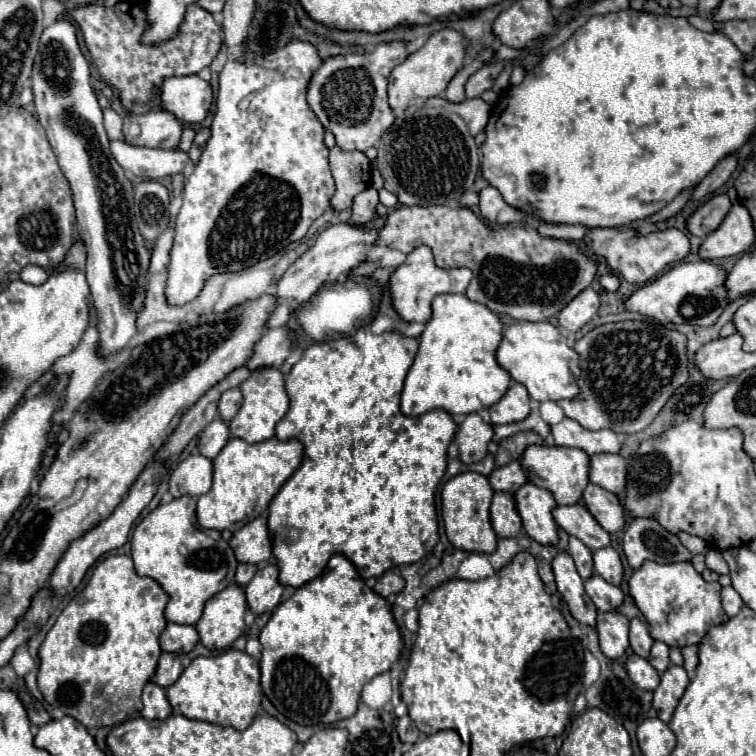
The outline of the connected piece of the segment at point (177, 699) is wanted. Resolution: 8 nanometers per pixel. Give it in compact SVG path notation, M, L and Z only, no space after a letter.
M229 648L227 652L221 652L217 656L197 656L179 676L179 680L167 688L167 700L173 708L173 714L181 714L185 718L193 720L203 720L211 724L221 724L221 726L231 726L235 730L245 730L253 718L261 709L263 692L259 686L259 662L249 656L247 652Z

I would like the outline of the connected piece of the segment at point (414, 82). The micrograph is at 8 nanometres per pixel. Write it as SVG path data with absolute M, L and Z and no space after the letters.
M443 28L439 32L433 32L429 36L429 40L421 46L421 50L417 50L415 54L407 56L405 62L401 62L389 76L389 106L391 110L403 110L407 108L407 104L415 98L433 98L439 96L449 80L455 76L455 72L461 68L463 56L465 56L465 48L463 48L463 34L451 30L451 28Z

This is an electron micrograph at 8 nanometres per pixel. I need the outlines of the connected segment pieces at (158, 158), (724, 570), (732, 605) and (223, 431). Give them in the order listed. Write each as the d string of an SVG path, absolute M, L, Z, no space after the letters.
M111 140L111 154L123 170L133 172L139 178L159 180L183 172L189 156L179 150L161 148L137 148L123 140Z
M710 549L705 554L705 564L707 568L712 571L715 571L719 575L729 574L728 565L722 557L721 553L717 550Z
M732 586L722 587L720 591L721 602L725 613L729 617L733 617L738 614L742 606L744 605L741 597Z
M215 418L211 424L207 424L207 428L201 432L199 436L199 444L197 450L199 454L203 454L205 458L213 460L221 448L227 444L229 440L229 428L221 418Z

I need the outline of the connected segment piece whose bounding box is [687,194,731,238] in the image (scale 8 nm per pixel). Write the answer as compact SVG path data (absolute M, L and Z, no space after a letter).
M715 194L687 218L687 230L699 238L711 234L721 224L729 208L731 200L727 198L727 194Z

